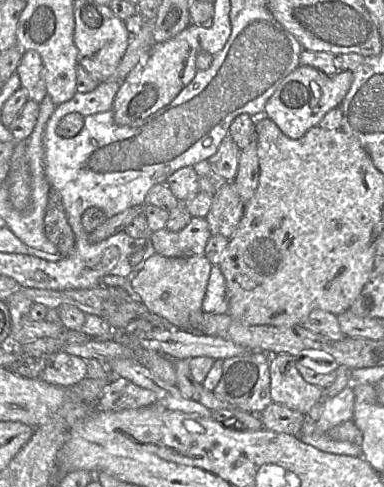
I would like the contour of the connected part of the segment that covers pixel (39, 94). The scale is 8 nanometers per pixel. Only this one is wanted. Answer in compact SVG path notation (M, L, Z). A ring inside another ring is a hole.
M34 50L24 51L16 73L20 78L20 88L24 88L28 99L40 104L47 95L40 55Z

